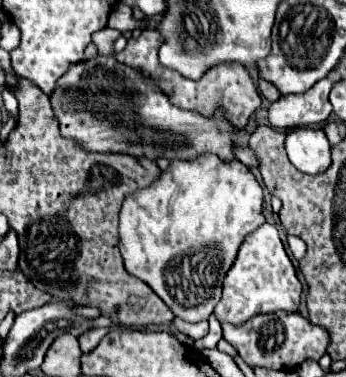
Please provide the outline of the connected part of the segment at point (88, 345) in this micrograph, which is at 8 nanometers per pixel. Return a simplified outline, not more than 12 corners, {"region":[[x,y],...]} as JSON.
{"region":[[88,329],[78,337],[82,351],[90,351],[110,329]]}

